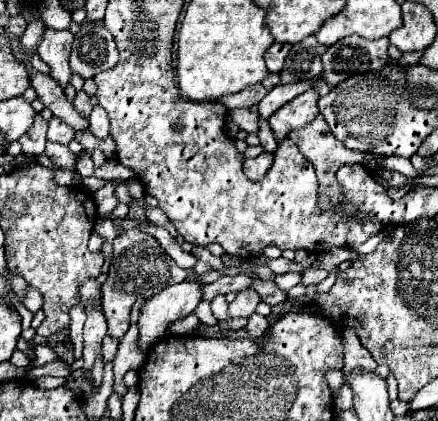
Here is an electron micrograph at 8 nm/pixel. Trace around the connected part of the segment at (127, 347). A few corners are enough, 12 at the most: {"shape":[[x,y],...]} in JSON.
{"shape":[[129,326],[113,360],[115,388],[127,392],[123,376],[141,368],[145,352],[137,346],[137,326]]}

